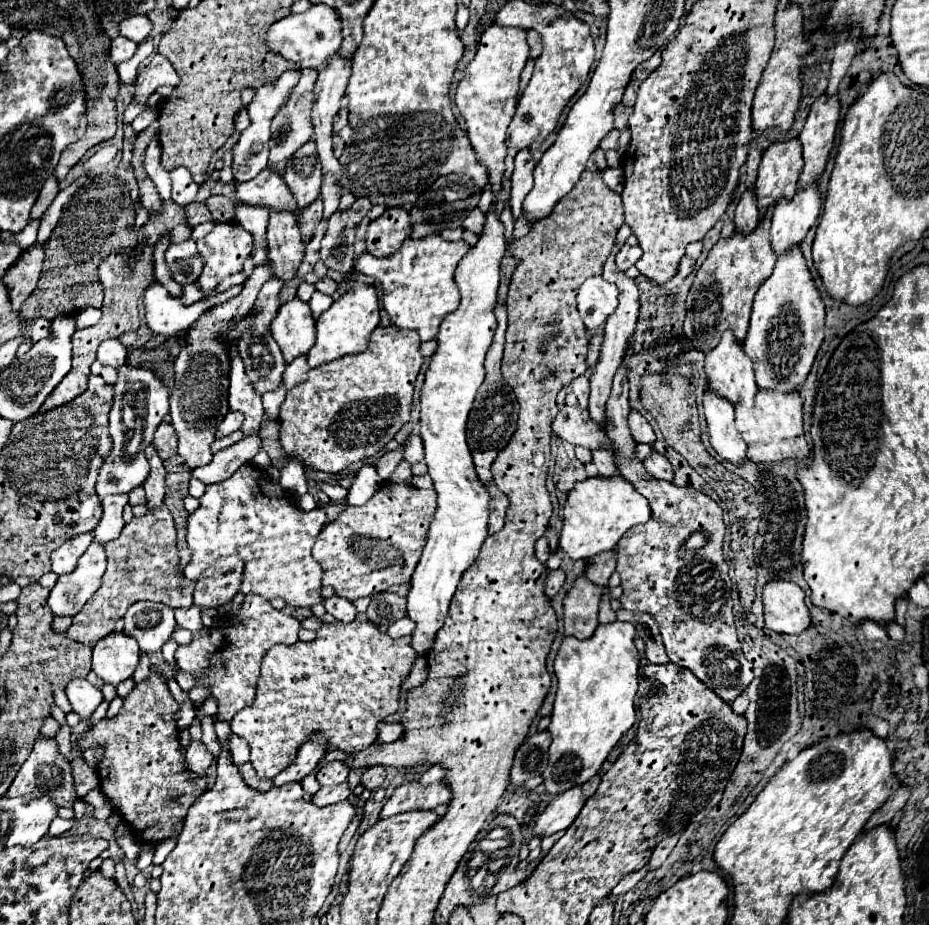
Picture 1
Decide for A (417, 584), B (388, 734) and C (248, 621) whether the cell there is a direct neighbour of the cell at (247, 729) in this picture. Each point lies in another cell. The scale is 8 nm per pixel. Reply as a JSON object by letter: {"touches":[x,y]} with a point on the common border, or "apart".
{"A":{"touches":[413,647]},"B":{"touches":[377,728]},"C":{"touches":[259,676]}}

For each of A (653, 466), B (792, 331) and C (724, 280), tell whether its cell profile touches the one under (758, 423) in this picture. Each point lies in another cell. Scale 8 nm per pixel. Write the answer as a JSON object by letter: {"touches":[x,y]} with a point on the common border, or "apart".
{"A":"apart","B":{"touches":[779,391]},"C":"apart"}

